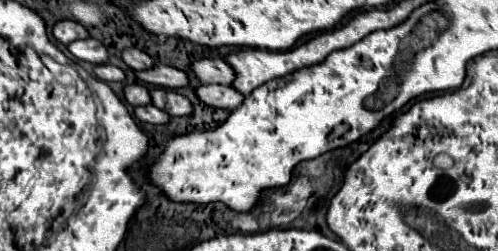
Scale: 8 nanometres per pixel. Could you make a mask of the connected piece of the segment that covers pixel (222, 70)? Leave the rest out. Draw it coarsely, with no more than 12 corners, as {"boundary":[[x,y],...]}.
{"boundary":[[200,59],[190,73],[202,83],[232,85],[234,67],[222,59]]}

